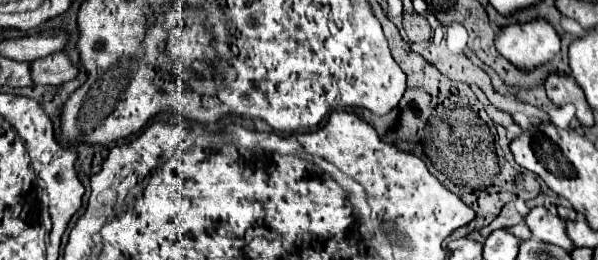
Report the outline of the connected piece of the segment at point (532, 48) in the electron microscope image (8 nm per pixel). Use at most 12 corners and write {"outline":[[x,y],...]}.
{"outline":[[543,19],[499,29],[499,53],[521,71],[561,49]]}

